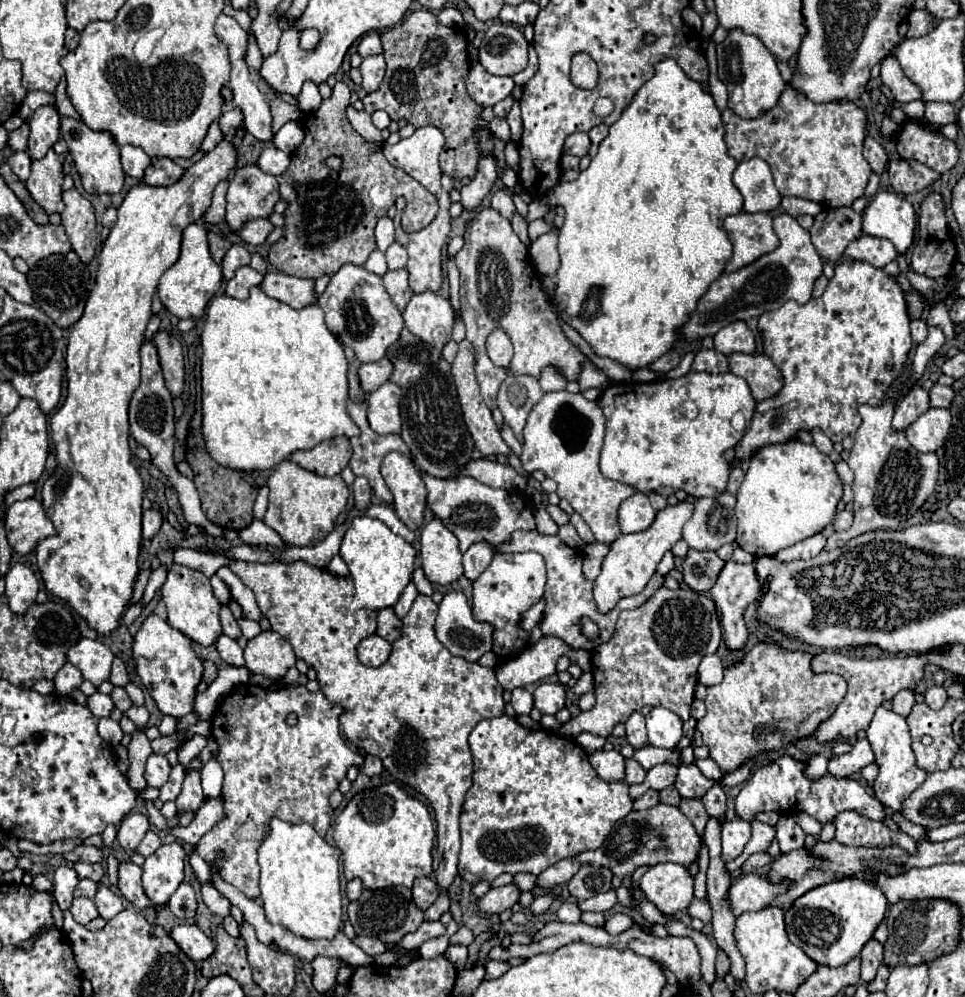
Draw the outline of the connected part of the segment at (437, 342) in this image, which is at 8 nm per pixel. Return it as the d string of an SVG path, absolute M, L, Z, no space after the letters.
M425 291L413 295L407 309L403 311L405 327L421 341L433 345L435 349L443 349L451 341L453 331L453 309L449 299L439 297L433 291Z

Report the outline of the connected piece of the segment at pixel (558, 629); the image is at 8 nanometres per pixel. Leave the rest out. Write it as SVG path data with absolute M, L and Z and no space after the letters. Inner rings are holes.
M515 531L515 535L511 537L511 543L505 543L503 547L497 547L497 551L505 553L505 551L511 551L511 553L523 553L523 551L537 551L543 555L545 563L547 563L547 587L545 587L545 611L543 611L543 623L541 623L541 631L545 635L555 635L559 639L563 639L565 643L569 643L571 647L581 647L581 649L595 649L599 643L605 643L609 637L611 637L611 629L615 627L615 621L617 621L617 615L623 611L623 609L635 609L639 605L643 605L661 585L663 585L663 577L661 575L653 575L653 579L649 581L649 585L635 597L625 597L617 603L617 607L607 613L607 615L601 615L597 611L597 605L593 601L593 593L591 593L591 585L593 583L587 583L587 579L583 579L583 571L581 571L581 553L575 553L575 549L567 547L557 535L543 535L539 531ZM581 617L591 617L599 629L601 629L601 635L597 641L591 641L587 637L583 637L579 633L579 619Z

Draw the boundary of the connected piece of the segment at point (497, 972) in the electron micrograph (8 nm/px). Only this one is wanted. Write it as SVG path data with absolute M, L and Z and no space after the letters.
M489 961L489 963L485 965L485 979L487 979L487 981L497 979L497 977L501 977L503 973L507 973L509 967L511 967L511 965L509 965L507 961Z

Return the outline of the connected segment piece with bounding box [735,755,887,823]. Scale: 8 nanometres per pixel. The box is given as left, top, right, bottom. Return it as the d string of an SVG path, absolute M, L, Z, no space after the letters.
M783 755L775 761L771 761L765 767L755 769L755 773L745 781L741 793L735 799L735 811L741 819L753 821L755 815L763 811L783 811L785 815L793 815L799 811L805 811L807 815L815 817L821 823L833 821L837 813L841 811L857 811L873 821L885 821L885 809L879 803L877 797L867 793L867 789L849 777L835 777L831 773L825 773L821 779L811 781L803 771L807 763L797 761L791 755Z

